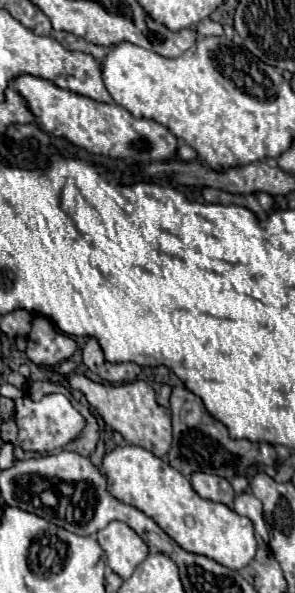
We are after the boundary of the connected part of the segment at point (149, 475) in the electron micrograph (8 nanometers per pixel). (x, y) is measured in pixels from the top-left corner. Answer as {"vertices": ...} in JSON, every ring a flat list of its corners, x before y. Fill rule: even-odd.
{"vertices":[[120,446,104,456,102,470,114,498,150,516,186,552,208,556,230,570,240,570,254,560,258,546,254,524,226,504,200,498,186,476,170,468,168,462,156,458,146,448]]}

